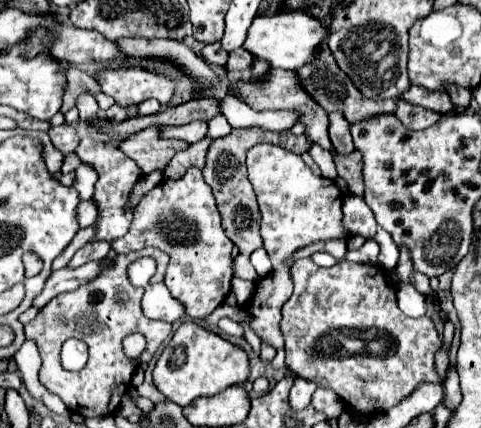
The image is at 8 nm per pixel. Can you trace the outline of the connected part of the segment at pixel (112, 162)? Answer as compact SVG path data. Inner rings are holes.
M82 138L80 144L76 146L74 154L80 158L82 164L88 164L98 172L98 180L94 184L94 194L92 194L92 200L98 206L98 226L96 226L96 234L90 238L90 242L100 242L100 240L112 242L112 240L124 236L132 222L132 210L128 208L128 202L130 202L136 182L142 178L140 168L134 164L134 160L130 160L126 154L122 154L114 144L98 142L92 138Z

